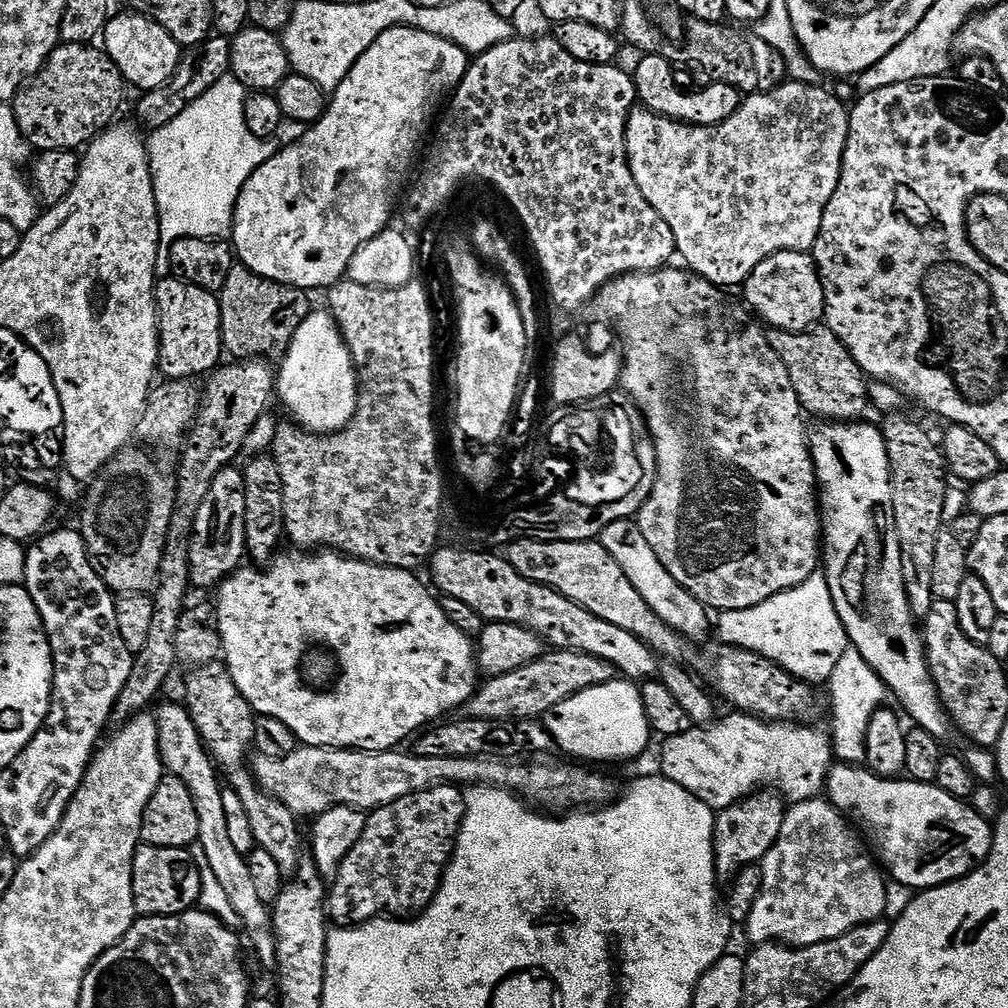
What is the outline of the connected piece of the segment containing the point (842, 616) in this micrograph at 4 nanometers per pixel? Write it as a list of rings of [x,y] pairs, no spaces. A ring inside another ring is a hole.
[[[820,422],[817,428],[811,429],[808,436],[808,447],[812,450],[812,465],[816,467],[816,483],[818,485],[818,507],[822,517],[822,571],[828,577],[830,594],[834,606],[838,610],[838,618],[848,635],[851,647],[856,648],[860,658],[876,672],[878,678],[884,684],[889,693],[896,695],[896,700],[908,712],[940,712],[942,705],[935,682],[932,681],[932,673],[928,666],[928,658],[924,651],[924,637],[918,627],[917,619],[908,609],[908,595],[902,584],[902,558],[898,546],[898,534],[896,533],[895,520],[892,517],[891,508],[891,478],[888,472],[887,450],[881,429],[876,424],[864,424],[865,422]]]

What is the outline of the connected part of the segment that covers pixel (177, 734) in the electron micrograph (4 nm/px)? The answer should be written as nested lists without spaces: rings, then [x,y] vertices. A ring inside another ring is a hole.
[[[183,703],[180,704],[164,704],[160,709],[155,709],[154,717],[156,719],[156,726],[158,730],[158,738],[160,739],[160,758],[164,762],[165,769],[171,775],[177,776],[178,778],[182,778],[182,782],[186,782],[186,786],[190,790],[190,794],[194,798],[194,806],[198,810],[198,830],[200,831],[200,838],[198,841],[199,851],[202,851],[206,854],[206,862],[210,862],[210,870],[214,872],[214,878],[218,878],[218,882],[222,884],[222,890],[226,892],[226,898],[230,898],[230,906],[234,906],[234,910],[238,914],[238,918],[240,919],[240,924],[242,925],[242,929],[244,928],[243,935],[246,937],[248,935],[248,940],[252,943],[252,960],[256,963],[256,968],[260,972],[269,972],[269,974],[275,973],[276,970],[276,936],[272,933],[272,918],[270,915],[269,905],[263,904],[263,902],[258,898],[258,894],[254,891],[254,882],[250,882],[250,870],[248,869],[248,861],[245,859],[243,855],[240,855],[236,850],[234,850],[233,844],[230,843],[230,838],[227,837],[227,828],[226,828],[226,814],[224,814],[224,810],[222,810],[222,780],[220,784],[220,780],[216,775],[218,775],[218,769],[212,759],[211,756],[208,755],[208,749],[204,746],[204,741],[200,739],[200,735],[198,734],[198,730],[194,726],[194,722],[192,721],[192,716],[187,710],[187,707]]]

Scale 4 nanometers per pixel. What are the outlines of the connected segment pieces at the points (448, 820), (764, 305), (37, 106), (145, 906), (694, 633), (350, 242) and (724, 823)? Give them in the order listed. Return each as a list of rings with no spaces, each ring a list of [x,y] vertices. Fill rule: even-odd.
[[[438,784],[435,788],[415,792],[406,798],[398,798],[398,802],[375,809],[364,821],[362,838],[358,838],[354,850],[346,854],[327,889],[326,912],[331,923],[351,926],[377,918],[408,918],[423,912],[440,885],[440,877],[444,875],[451,857],[463,816],[464,792],[451,784]]]
[[[779,252],[766,258],[766,262],[754,266],[742,285],[742,291],[747,307],[757,317],[760,315],[759,319],[769,329],[807,332],[824,320],[824,287],[815,259],[807,252]]]
[[[61,43],[42,71],[17,93],[12,112],[19,132],[33,151],[80,150],[117,119],[124,88],[126,81],[107,52],[92,44]]]
[[[141,843],[132,859],[132,894],[140,916],[173,916],[195,909],[200,898],[200,871],[195,855],[186,848],[163,848]]]
[[[635,519],[610,522],[610,526],[606,526],[606,530],[600,532],[598,543],[604,547],[606,554],[610,554],[610,558],[614,558],[614,562],[618,562],[618,566],[622,566],[622,574],[630,578],[630,586],[634,586],[634,590],[642,594],[646,606],[650,606],[650,610],[654,610],[654,614],[658,614],[658,618],[662,618],[666,626],[670,626],[679,636],[693,642],[701,642],[700,640],[707,638],[708,628],[710,632],[709,609],[705,608],[702,602],[698,602],[694,594],[690,594],[682,586],[678,586],[678,582],[674,582],[670,570],[666,570],[666,566],[658,562],[658,554],[650,550],[650,542],[646,542],[646,534],[642,534]]]
[[[415,26],[391,28],[383,32],[374,42],[374,46],[370,46],[370,50],[366,50],[362,54],[362,58],[358,58],[358,62],[354,62],[350,74],[346,74],[346,78],[336,87],[336,91],[331,93],[322,118],[305,131],[302,139],[293,144],[283,145],[262,166],[258,166],[254,170],[254,174],[250,174],[250,178],[242,186],[230,233],[230,243],[239,263],[262,278],[305,290],[313,290],[312,288],[327,290],[333,284],[339,284],[341,280],[345,279],[351,259],[359,248],[393,223],[391,222],[392,207],[395,206],[396,195],[399,194],[400,187],[404,184],[404,175],[407,174],[408,167],[411,166],[412,159],[416,156],[416,147],[419,146],[420,139],[424,136],[424,127],[427,126],[432,111],[436,107],[438,107],[437,109],[441,107],[446,94],[456,91],[462,78],[468,72],[469,63],[469,53],[462,51],[457,44],[446,42],[442,38],[434,38],[434,34],[426,34]]]
[[[761,790],[750,796],[743,796],[738,802],[719,809],[716,812],[714,830],[717,877],[735,877],[741,868],[763,861],[764,855],[770,850],[770,846],[782,830],[785,811],[785,801],[771,790]]]

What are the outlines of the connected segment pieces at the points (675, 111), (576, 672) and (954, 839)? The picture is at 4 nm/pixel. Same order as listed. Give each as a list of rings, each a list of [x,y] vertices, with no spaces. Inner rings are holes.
[[[644,54],[636,64],[634,79],[636,81],[636,100],[645,108],[660,116],[668,116],[671,120],[679,120],[682,124],[698,126],[714,126],[726,122],[730,114],[740,108],[742,93],[734,86],[705,83],[705,88],[697,92],[687,92],[680,85],[680,80],[668,69],[668,60],[664,54]]]
[[[548,650],[534,662],[530,662],[518,670],[510,670],[510,674],[498,674],[485,679],[468,699],[466,712],[474,720],[511,720],[513,722],[536,720],[543,718],[558,702],[566,702],[566,698],[570,698],[587,688],[609,684],[613,678],[614,670],[610,666],[610,662],[606,662],[602,658],[594,658],[585,652]]]
[[[836,762],[828,769],[826,800],[845,820],[859,829],[875,859],[886,869],[887,875],[895,883],[905,884],[913,890],[936,888],[940,884],[949,884],[951,880],[962,879],[979,868],[992,849],[993,825],[965,801],[952,797],[935,782],[924,784],[909,778],[875,776],[867,767]]]

